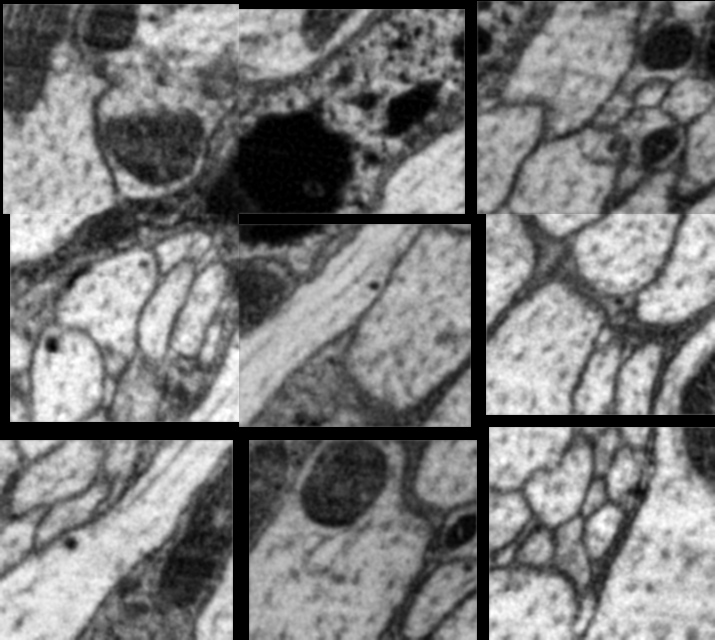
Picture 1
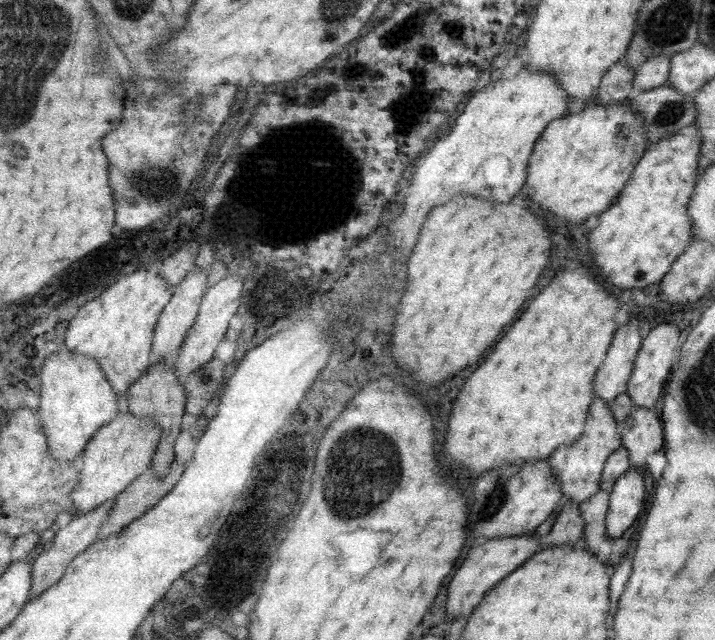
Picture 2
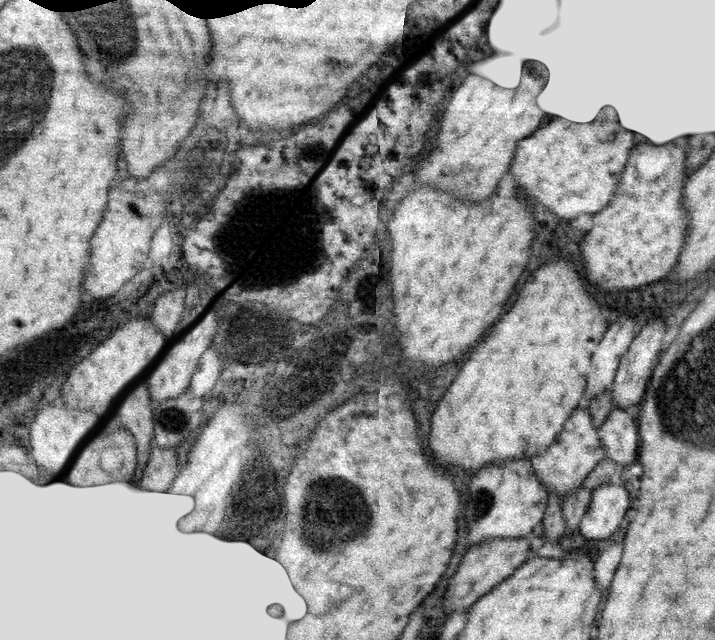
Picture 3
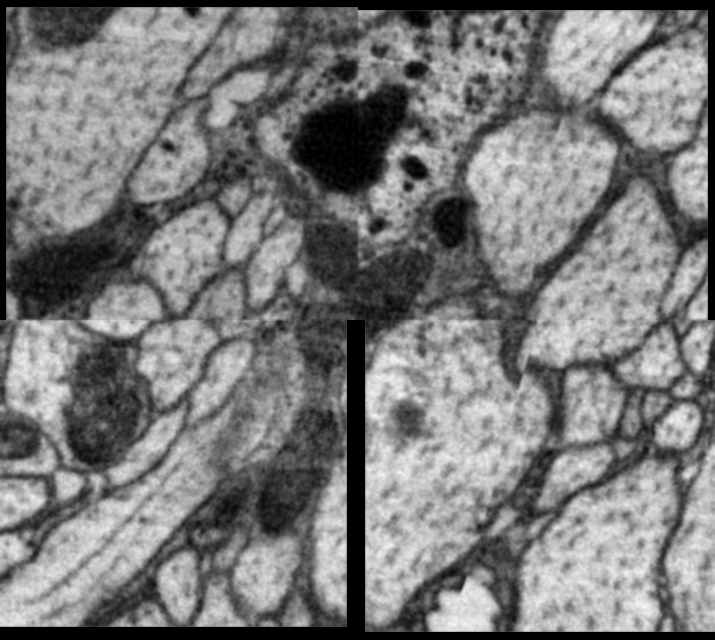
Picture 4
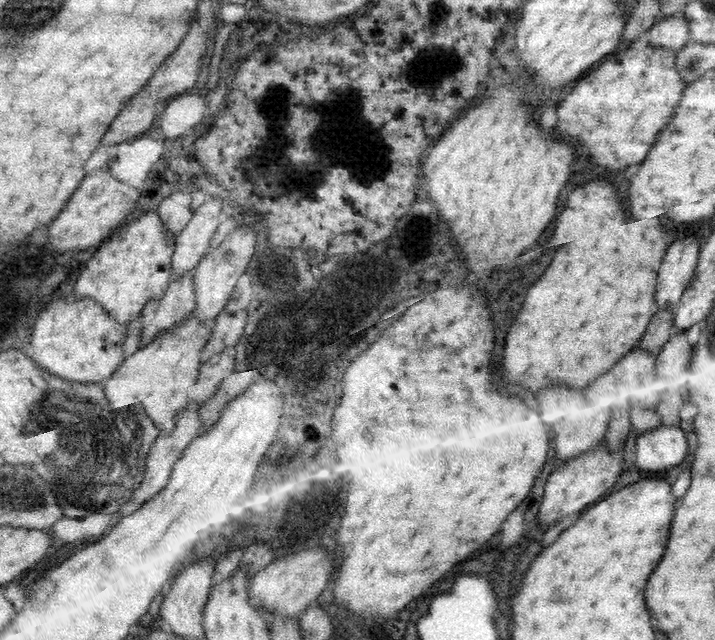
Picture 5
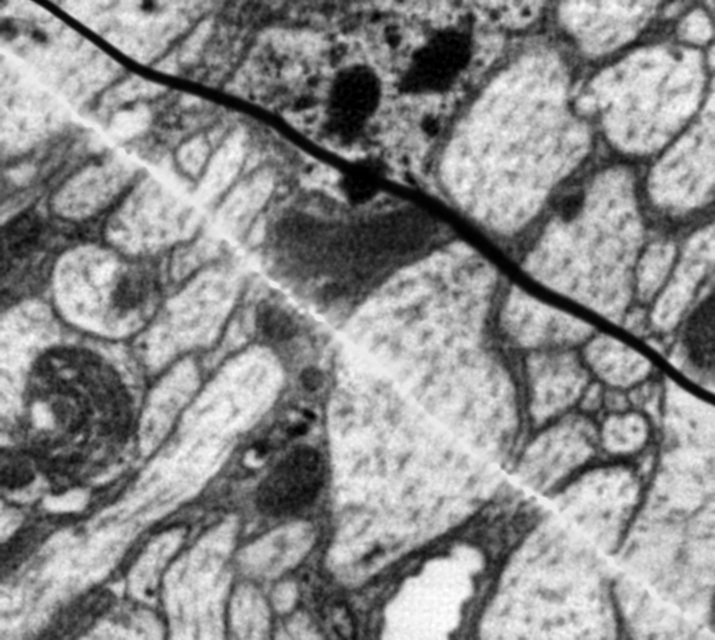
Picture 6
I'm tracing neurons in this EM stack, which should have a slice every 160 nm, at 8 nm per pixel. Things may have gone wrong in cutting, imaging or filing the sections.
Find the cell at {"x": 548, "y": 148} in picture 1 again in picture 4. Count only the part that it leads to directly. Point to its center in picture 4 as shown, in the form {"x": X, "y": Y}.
{"x": 656, "y": 101}

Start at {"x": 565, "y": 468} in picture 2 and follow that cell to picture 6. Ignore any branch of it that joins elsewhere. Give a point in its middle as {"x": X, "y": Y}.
{"x": 621, "y": 358}

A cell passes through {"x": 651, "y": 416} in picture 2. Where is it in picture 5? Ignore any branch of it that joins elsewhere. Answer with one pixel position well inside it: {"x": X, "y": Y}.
{"x": 670, "y": 363}

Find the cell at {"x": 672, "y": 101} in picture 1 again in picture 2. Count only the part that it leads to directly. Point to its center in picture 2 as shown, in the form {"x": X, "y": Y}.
{"x": 693, "y": 69}

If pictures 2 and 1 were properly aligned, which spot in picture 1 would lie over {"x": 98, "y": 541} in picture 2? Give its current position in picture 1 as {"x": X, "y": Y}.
{"x": 66, "y": 516}

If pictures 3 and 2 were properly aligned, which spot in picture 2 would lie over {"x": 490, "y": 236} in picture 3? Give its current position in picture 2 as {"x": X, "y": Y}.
{"x": 526, "y": 216}

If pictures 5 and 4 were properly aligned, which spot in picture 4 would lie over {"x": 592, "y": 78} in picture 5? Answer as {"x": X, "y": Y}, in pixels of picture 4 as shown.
{"x": 652, "y": 44}

